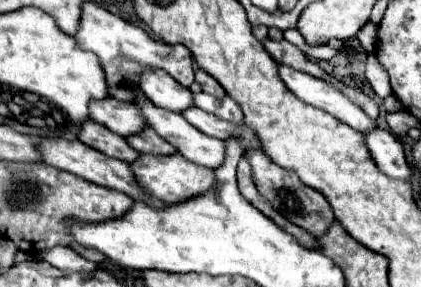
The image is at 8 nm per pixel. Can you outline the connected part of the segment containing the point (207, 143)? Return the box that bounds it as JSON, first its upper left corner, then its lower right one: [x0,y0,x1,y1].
[133,86,225,170]

